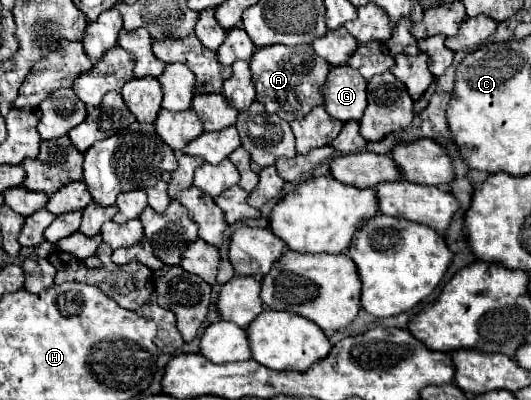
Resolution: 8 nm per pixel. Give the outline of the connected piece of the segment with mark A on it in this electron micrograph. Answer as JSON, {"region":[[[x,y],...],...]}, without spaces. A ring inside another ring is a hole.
{"region":[[[269,45],[255,51],[251,59],[253,83],[257,89],[257,101],[263,103],[269,115],[279,115],[283,121],[295,121],[305,117],[313,107],[323,105],[323,85],[327,81],[331,65],[321,59],[311,45]]]}

